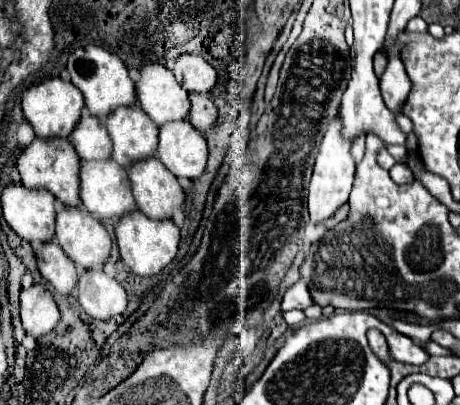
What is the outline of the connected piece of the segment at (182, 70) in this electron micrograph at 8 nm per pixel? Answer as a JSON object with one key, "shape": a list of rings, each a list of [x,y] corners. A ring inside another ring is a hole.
{"shape":[[[181,55],[175,61],[173,73],[179,85],[189,93],[211,93],[217,83],[217,71],[197,55]]]}

